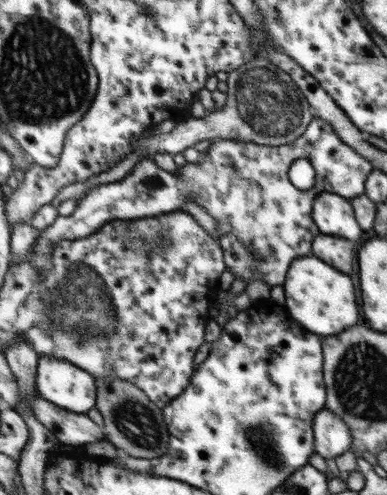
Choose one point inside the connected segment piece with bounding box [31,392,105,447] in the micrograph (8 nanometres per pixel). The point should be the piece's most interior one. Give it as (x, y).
(70, 428)

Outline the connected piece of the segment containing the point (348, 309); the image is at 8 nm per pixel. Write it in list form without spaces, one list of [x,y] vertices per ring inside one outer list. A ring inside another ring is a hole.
[[[314,256],[298,258],[290,264],[290,270],[284,282],[284,292],[286,292],[284,307],[287,313],[290,312],[294,320],[298,320],[313,334],[326,334],[326,336],[338,334],[344,328],[354,326],[360,318],[350,276],[334,270],[332,266],[324,264]]]

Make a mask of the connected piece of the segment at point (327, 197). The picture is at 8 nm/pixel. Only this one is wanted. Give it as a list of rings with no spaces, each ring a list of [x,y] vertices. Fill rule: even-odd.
[[[321,192],[313,202],[312,218],[322,234],[358,240],[362,230],[354,218],[350,200],[338,194]]]

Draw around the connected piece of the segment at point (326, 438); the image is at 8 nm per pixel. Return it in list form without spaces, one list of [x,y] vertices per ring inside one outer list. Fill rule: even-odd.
[[[324,408],[313,418],[314,453],[322,458],[335,458],[352,446],[352,433],[341,418]]]

